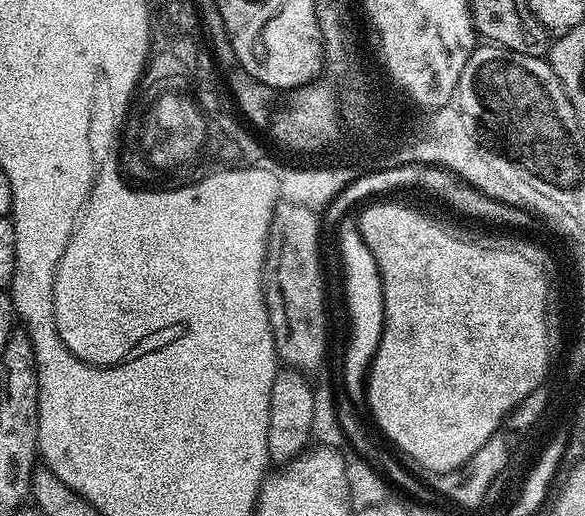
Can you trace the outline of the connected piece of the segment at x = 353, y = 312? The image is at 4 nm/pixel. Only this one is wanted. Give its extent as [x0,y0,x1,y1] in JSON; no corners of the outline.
[336,216,383,408]

